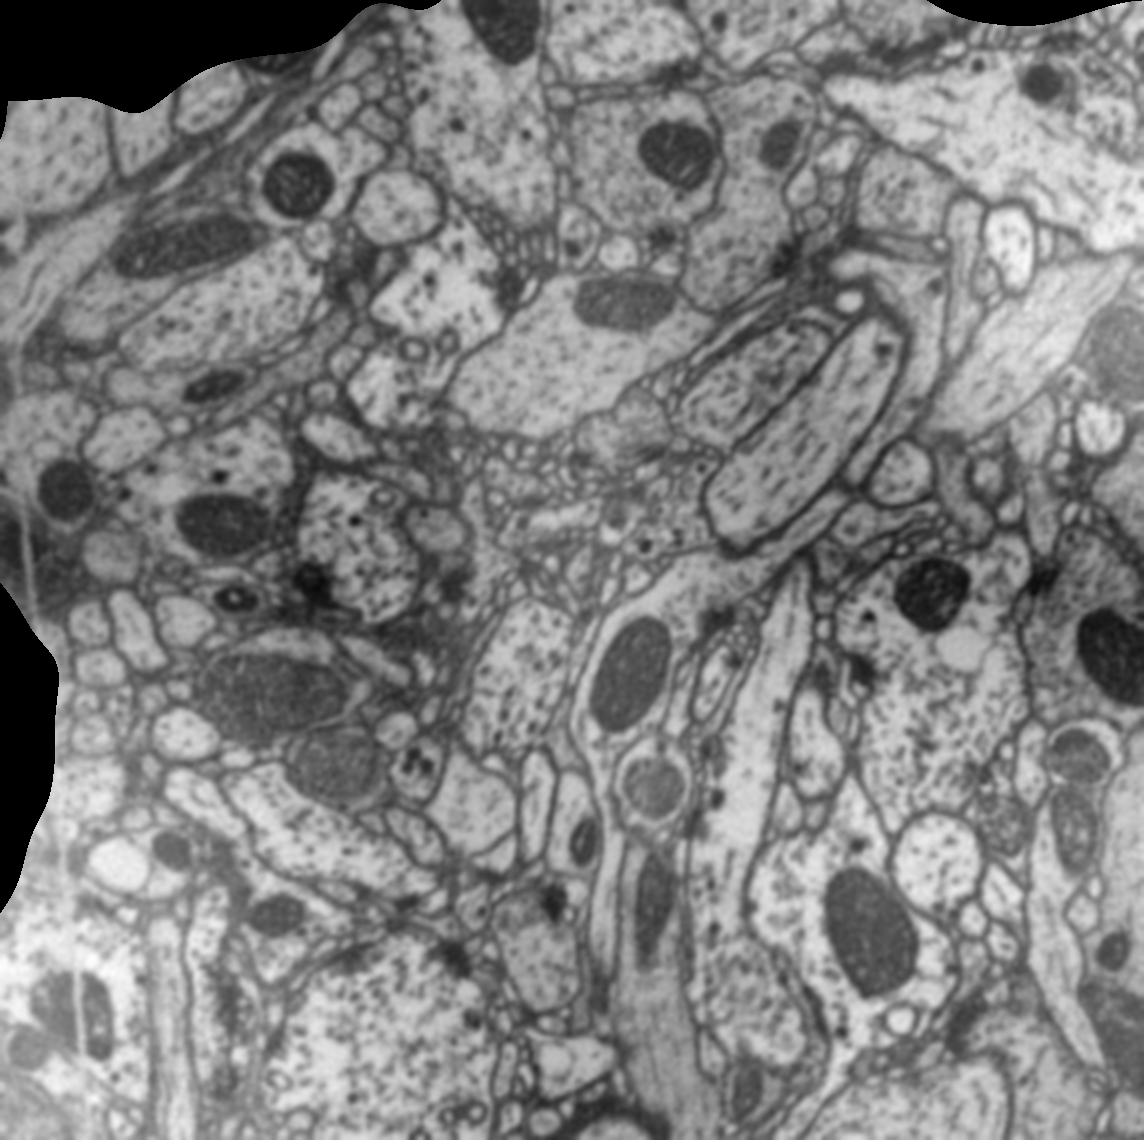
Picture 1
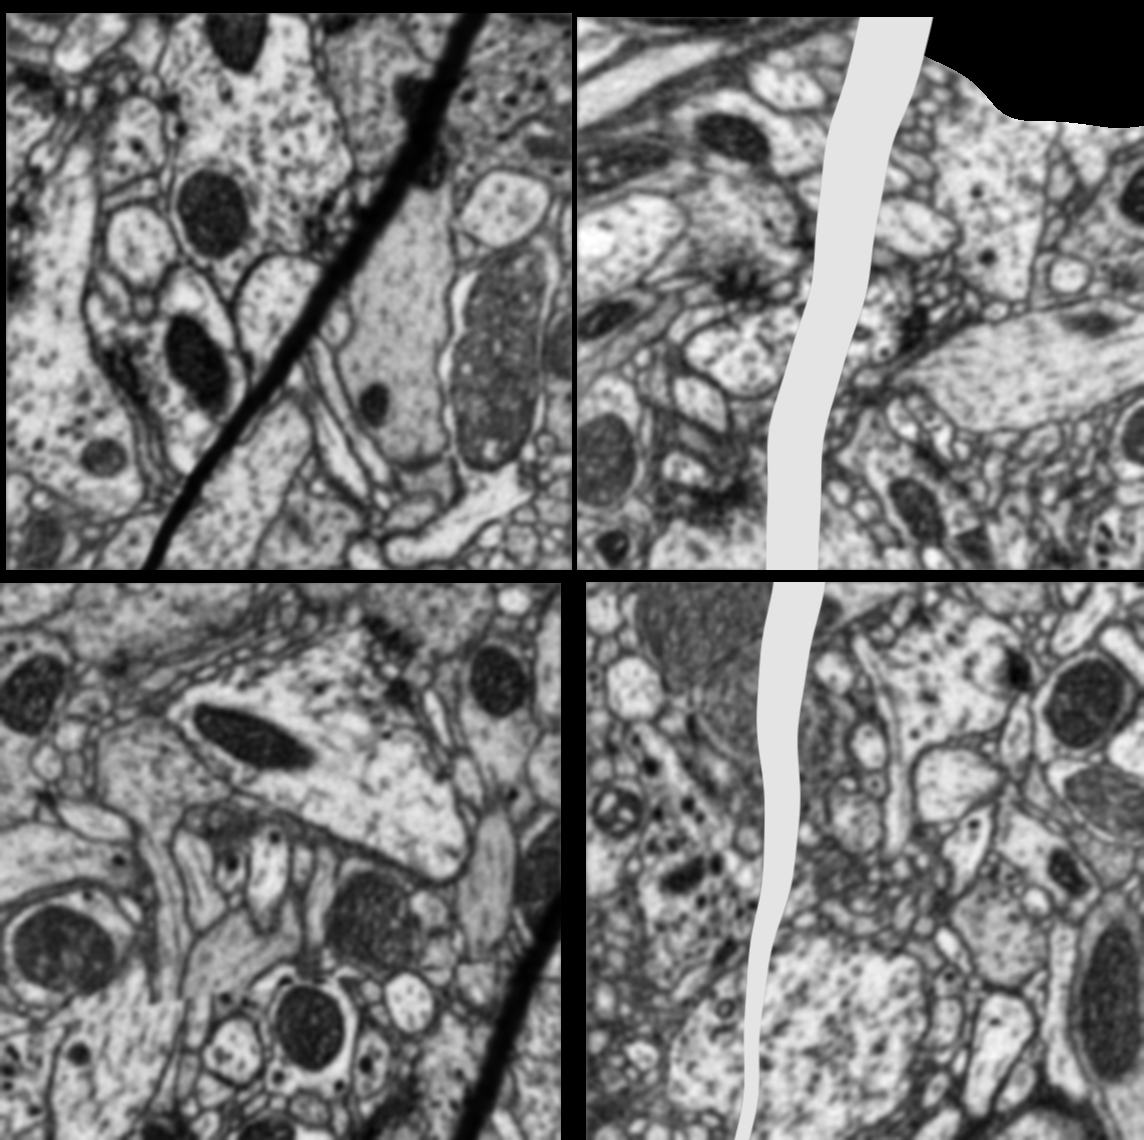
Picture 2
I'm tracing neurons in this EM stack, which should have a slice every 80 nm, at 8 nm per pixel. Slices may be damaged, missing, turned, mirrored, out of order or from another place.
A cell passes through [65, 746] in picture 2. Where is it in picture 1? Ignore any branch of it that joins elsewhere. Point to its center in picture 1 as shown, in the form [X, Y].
[836, 159]

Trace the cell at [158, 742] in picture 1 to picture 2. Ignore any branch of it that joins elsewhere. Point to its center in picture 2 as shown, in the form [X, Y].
[638, 688]

